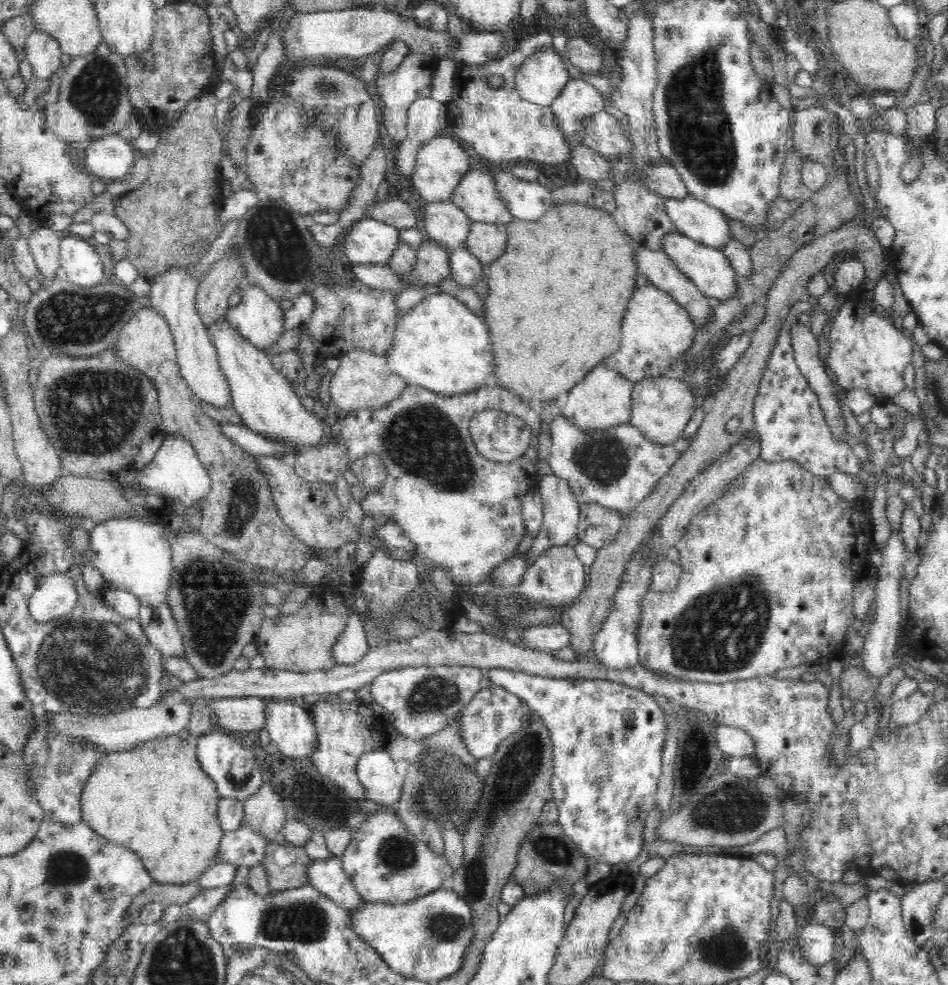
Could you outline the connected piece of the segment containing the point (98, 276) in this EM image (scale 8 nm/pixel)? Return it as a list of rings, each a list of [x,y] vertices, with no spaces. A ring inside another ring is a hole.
[[[61,234],[59,243],[59,256],[61,261],[61,274],[70,282],[81,288],[92,287],[103,282],[104,268],[98,252],[79,235],[68,237]]]

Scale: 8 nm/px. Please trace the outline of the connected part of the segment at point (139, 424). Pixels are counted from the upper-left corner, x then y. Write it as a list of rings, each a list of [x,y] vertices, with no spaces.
[[[106,349],[90,357],[68,357],[65,354],[36,362],[38,367],[35,390],[35,411],[40,427],[51,439],[65,473],[82,477],[103,478],[120,469],[132,467],[132,459],[140,450],[143,438],[161,426],[161,410],[156,384],[148,375],[121,363],[118,353]]]

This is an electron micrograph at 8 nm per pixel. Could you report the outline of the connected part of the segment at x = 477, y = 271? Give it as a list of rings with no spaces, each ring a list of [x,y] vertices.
[[[466,248],[450,250],[450,254],[450,279],[466,287],[473,287],[482,280],[486,264],[482,263],[474,254],[471,254]]]

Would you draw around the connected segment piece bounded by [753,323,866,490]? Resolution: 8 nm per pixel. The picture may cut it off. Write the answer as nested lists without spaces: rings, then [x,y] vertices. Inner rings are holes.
[[[785,323],[781,326],[769,359],[753,404],[754,430],[760,437],[759,458],[768,462],[794,459],[806,471],[826,478],[835,472],[858,475],[865,490],[866,474],[852,451],[852,441],[834,439],[818,403],[818,395],[810,390],[808,380],[795,362],[790,333]]]

